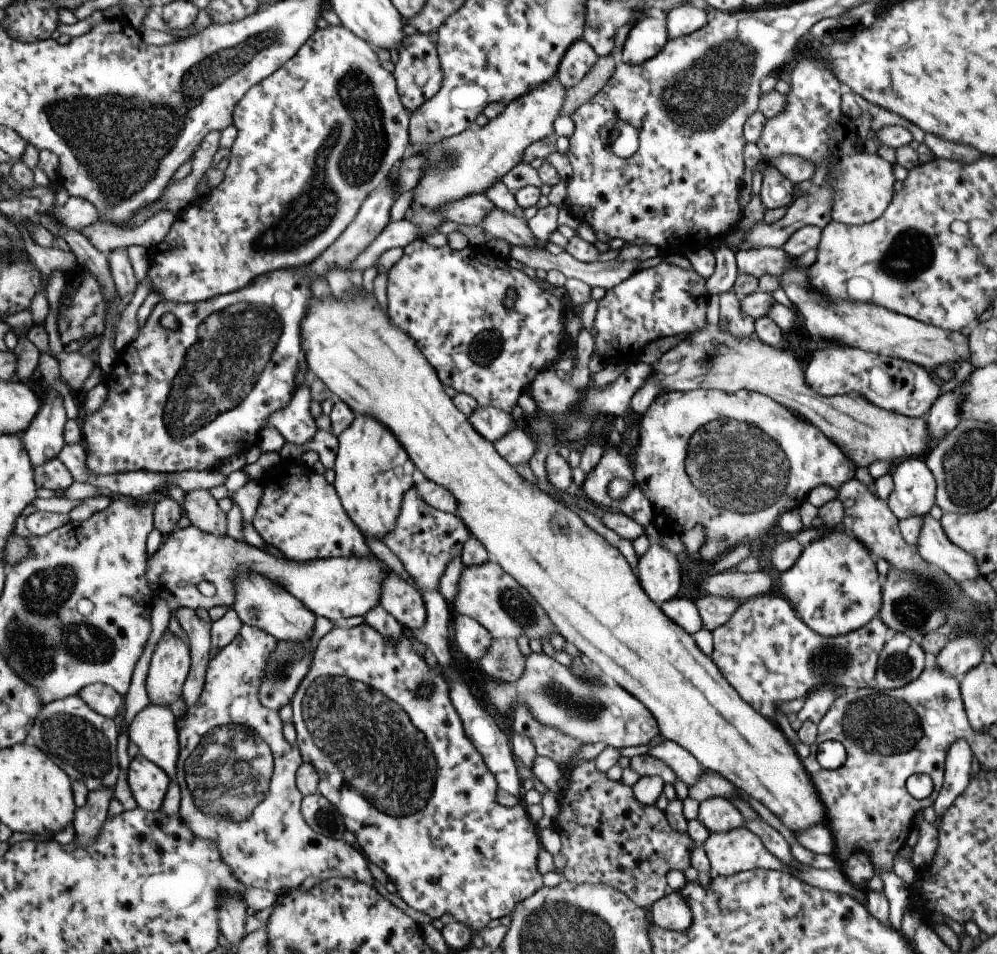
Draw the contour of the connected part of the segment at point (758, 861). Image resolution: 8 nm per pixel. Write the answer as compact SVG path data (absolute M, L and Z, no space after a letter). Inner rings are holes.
M741 826L733 828L729 832L709 832L709 836L703 840L701 848L707 856L711 877L729 877L741 871L754 869L785 870L783 862L779 862L773 854L770 854L758 837Z

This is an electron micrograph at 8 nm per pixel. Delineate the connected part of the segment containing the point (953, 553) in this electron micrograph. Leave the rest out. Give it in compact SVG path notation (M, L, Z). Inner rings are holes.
M925 514L921 516L921 528L917 534L916 552L930 566L944 574L950 581L963 582L979 577L977 564L961 548L945 537L939 520Z

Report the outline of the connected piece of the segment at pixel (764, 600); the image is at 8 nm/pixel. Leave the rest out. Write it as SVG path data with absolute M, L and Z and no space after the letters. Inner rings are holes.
M772 591L739 603L731 618L711 632L712 652L709 658L743 702L761 714L761 717L773 721L775 704L805 698L821 684L839 691L846 688L862 690L874 679L877 658L890 633L890 629L881 621L881 616L875 614L871 621L859 630L839 637L821 637L809 630L793 608Z

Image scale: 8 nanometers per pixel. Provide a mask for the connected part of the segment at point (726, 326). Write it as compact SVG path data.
M732 291L720 294L718 318L719 322L713 328L735 338L749 338L754 333L754 319L743 313L739 298Z

